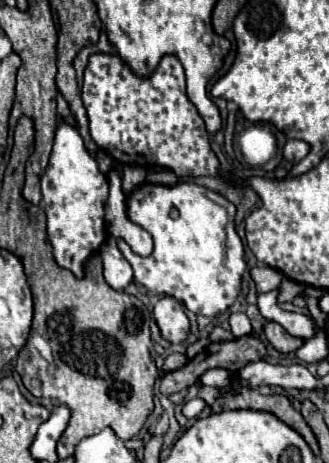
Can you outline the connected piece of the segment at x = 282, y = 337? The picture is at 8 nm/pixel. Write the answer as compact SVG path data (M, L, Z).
M265 322L263 332L265 332L269 344L271 344L275 350L285 352L285 354L287 354L287 352L295 352L295 350L303 344L303 340L291 336L291 334L289 334L281 324L277 324L277 322Z

